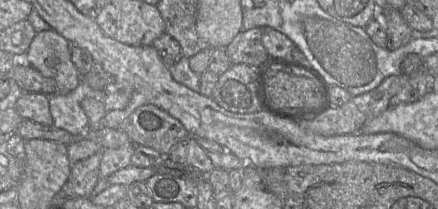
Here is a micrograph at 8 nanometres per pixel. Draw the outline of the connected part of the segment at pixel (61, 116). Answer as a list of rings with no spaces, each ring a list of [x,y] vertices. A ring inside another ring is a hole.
[[[80,78],[78,86],[70,93],[48,97],[53,125],[66,130],[75,138],[86,136],[89,120],[81,107],[81,101],[86,97],[104,100],[105,91],[92,89]]]

